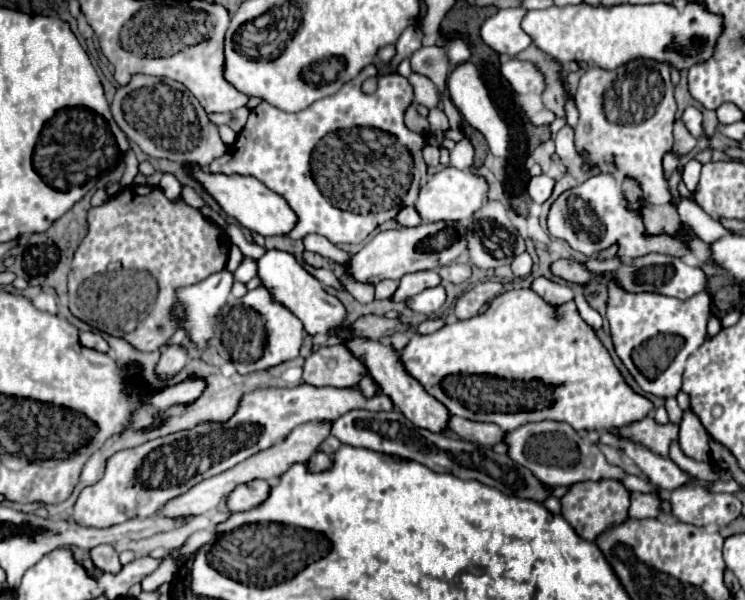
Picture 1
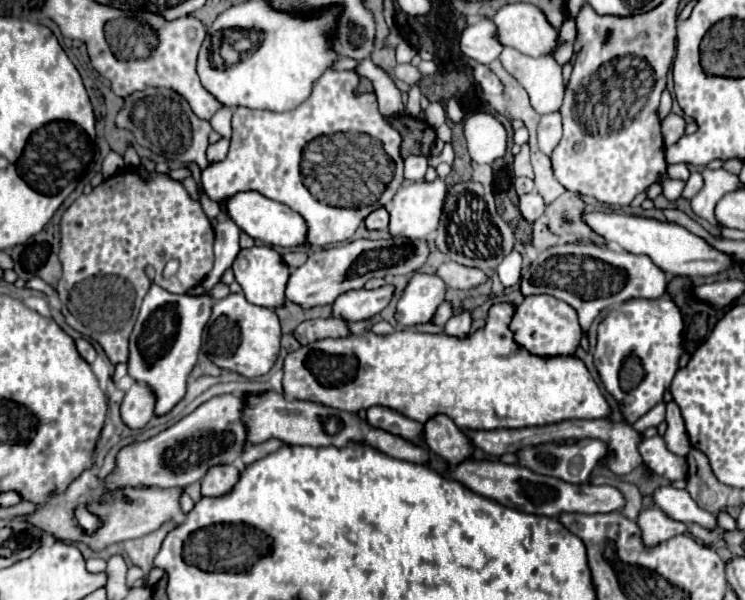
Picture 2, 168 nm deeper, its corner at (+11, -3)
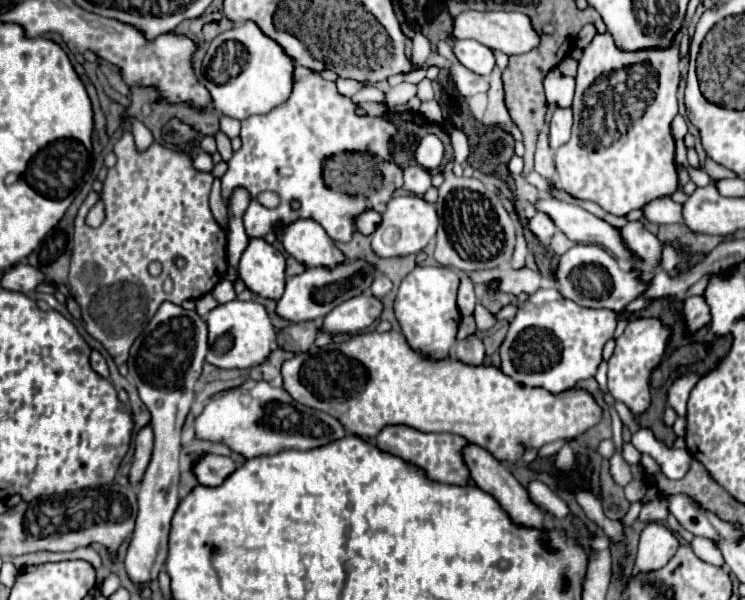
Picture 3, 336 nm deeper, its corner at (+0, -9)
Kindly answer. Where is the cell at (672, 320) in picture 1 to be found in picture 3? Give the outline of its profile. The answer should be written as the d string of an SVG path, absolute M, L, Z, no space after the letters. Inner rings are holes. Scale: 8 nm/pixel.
M636 319L636 321L630 321L622 333L622 337L616 339L616 349L614 349L614 355L612 359L608 361L608 389L610 393L614 395L616 401L624 401L630 411L634 415L640 415L648 409L650 405L650 373L652 369L662 361L662 355L666 351L666 345L668 345L668 337L670 337L670 329L664 327L658 319Z

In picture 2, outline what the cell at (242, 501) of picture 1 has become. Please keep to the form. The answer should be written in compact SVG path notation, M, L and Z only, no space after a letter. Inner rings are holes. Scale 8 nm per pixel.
M219 465L213 467L201 485L201 493L205 497L223 497L225 493L229 493L229 489L233 489L233 485L237 483L237 477L241 473L233 467L233 465Z

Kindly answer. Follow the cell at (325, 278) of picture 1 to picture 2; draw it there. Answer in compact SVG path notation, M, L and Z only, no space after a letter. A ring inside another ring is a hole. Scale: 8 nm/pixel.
M383 285L379 289L367 291L357 289L343 293L333 303L333 317L343 317L345 321L361 321L381 313L395 295L393 285Z

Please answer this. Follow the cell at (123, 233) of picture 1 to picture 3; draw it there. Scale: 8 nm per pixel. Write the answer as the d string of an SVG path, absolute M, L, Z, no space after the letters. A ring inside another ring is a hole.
M124 133L116 141L114 153L118 161L112 169L108 169L108 177L102 183L102 191L88 193L74 221L70 291L82 309L86 331L104 345L104 349L112 355L116 365L122 365L128 359L128 351L134 339L142 333L146 323L152 319L152 315L164 301L180 305L186 299L198 299L210 293L214 285L224 279L228 271L228 261L226 261L226 233L212 217L208 205L208 195L214 177L210 173L196 171L190 153L168 149L156 141L146 151L138 151L132 133ZM96 201L104 201L106 219L100 227L92 229L84 223L84 219L88 209ZM176 255L182 255L186 259L186 265L182 269L174 265ZM152 261L162 263L162 273L158 277L152 277L148 273L148 265ZM168 277L172 277L174 283L172 293L164 293L162 289Z

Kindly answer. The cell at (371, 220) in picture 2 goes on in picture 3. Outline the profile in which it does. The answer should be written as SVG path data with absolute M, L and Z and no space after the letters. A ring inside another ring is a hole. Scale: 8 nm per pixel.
M372 209L360 213L360 215L356 217L356 221L354 221L356 231L360 231L362 235L370 235L370 233L376 229L378 223L380 223L380 213L376 213L376 211L372 211Z

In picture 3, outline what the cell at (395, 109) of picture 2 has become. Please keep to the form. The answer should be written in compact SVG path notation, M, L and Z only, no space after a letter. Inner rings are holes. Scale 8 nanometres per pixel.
M336 79L336 87L338 87L340 95L344 95L344 97L352 97L352 95L358 93L364 85L358 83L358 81L352 81L352 79Z

